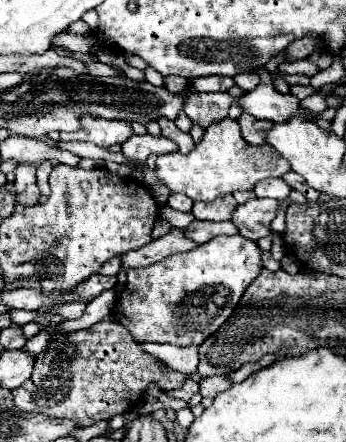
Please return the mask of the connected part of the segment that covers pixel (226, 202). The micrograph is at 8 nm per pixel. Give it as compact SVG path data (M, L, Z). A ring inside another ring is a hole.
M223 195L217 197L215 201L195 201L193 205L193 215L197 219L207 219L207 221L225 221L231 217L231 211L235 209L235 199L233 195Z

